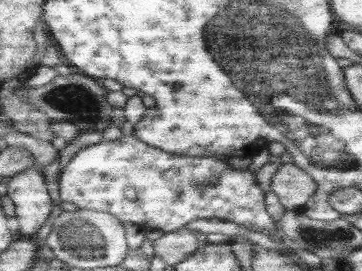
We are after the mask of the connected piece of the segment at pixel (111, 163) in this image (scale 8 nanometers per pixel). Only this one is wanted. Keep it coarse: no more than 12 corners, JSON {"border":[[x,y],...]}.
{"border":[[136,135],[79,152],[62,200],[171,233],[281,241],[256,171]]}

